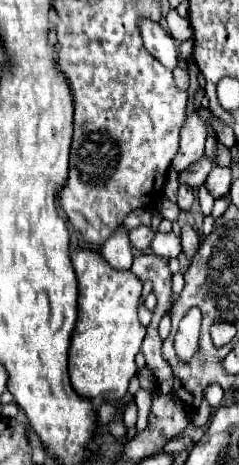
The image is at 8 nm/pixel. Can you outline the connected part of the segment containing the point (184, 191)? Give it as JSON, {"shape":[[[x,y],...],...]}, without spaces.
{"shape":[[[181,184],[181,186],[179,186],[179,192],[177,192],[177,198],[179,198],[177,204],[181,206],[181,210],[189,210],[189,208],[193,206],[193,200],[195,200],[195,196],[193,196],[193,188]]]}

